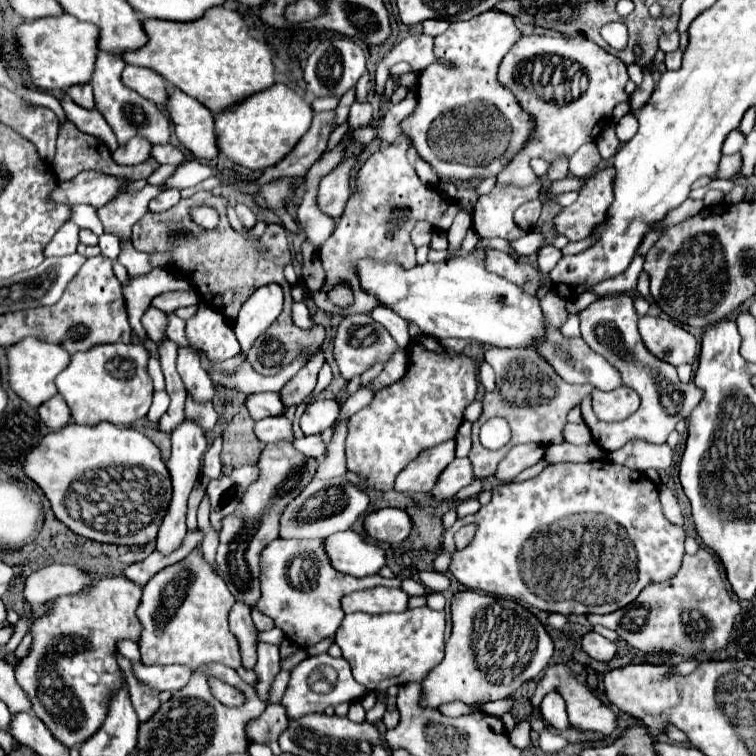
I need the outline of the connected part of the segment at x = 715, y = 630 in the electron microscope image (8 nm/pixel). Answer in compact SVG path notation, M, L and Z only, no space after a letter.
M699 546L697 554L683 556L679 572L665 580L645 586L645 590L627 608L605 616L589 614L589 624L601 624L615 630L629 646L643 652L671 652L685 658L705 658L717 650L727 648L733 632L735 616L739 614L739 600L727 582L723 564L713 550Z

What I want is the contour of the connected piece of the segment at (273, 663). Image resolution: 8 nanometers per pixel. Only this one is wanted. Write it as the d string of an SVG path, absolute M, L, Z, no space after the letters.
M257 642L257 666L253 668L257 672L259 684L255 686L259 696L267 702L267 692L269 686L273 682L273 678L279 674L279 646L275 644L265 644L265 642Z

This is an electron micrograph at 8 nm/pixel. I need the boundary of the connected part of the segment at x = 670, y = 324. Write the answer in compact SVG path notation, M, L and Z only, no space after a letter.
M643 316L639 318L639 334L659 360L665 360L673 366L693 364L697 358L697 340L671 318Z

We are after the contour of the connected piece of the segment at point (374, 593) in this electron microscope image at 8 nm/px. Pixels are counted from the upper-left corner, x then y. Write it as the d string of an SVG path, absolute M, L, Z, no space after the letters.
M371 588L353 592L343 598L345 614L367 612L367 614L385 614L385 612L403 612L407 610L409 596L401 588Z

